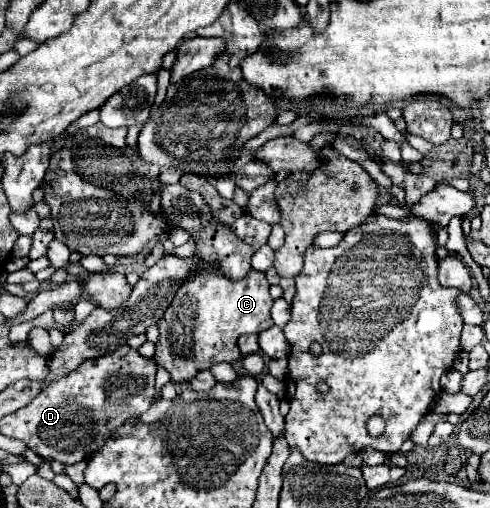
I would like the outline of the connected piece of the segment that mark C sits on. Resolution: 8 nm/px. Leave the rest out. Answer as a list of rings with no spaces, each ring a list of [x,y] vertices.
[[[205,265],[203,273],[179,287],[175,301],[159,319],[161,337],[153,361],[169,371],[175,383],[189,383],[199,371],[217,363],[235,363],[239,361],[237,337],[241,333],[261,333],[273,327],[271,305],[273,299],[265,273],[251,269],[243,281],[233,283],[219,275],[215,267]]]

